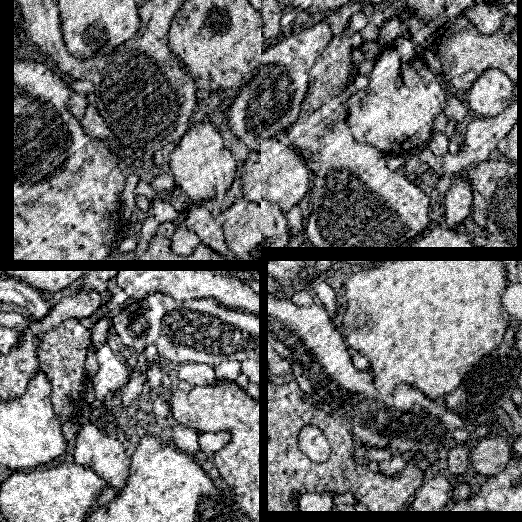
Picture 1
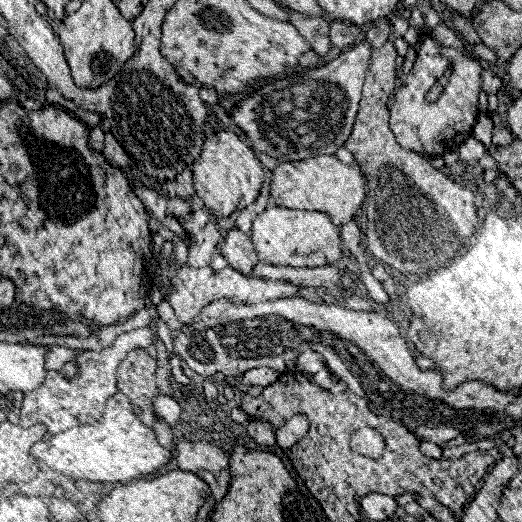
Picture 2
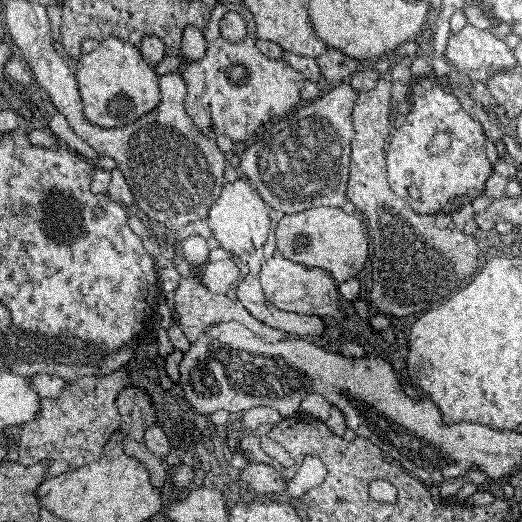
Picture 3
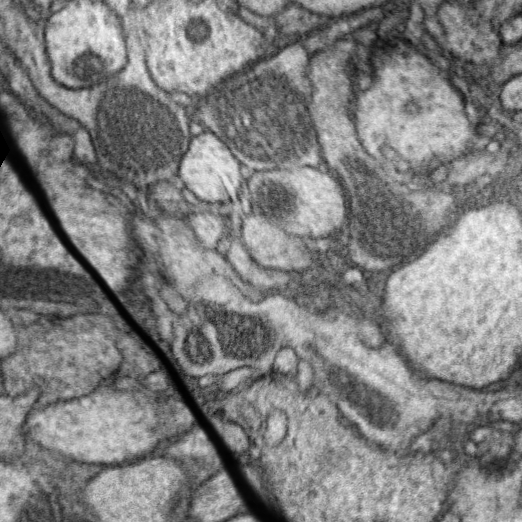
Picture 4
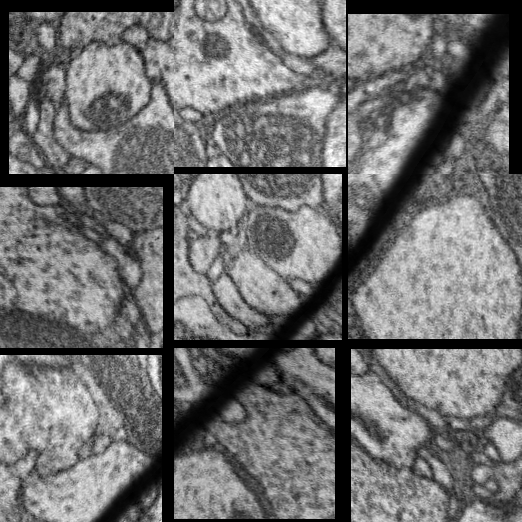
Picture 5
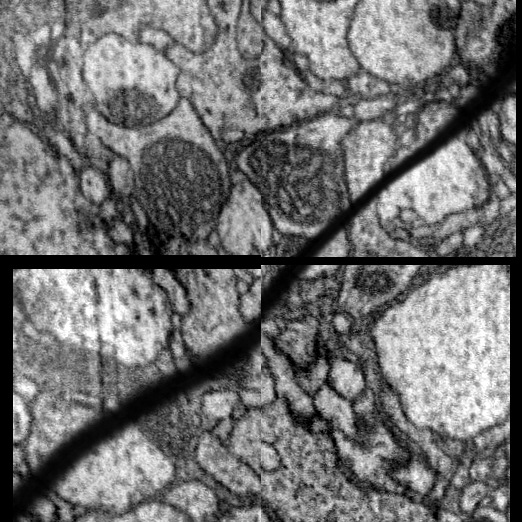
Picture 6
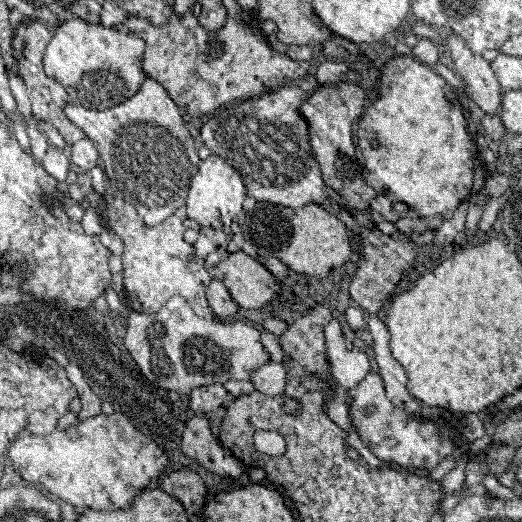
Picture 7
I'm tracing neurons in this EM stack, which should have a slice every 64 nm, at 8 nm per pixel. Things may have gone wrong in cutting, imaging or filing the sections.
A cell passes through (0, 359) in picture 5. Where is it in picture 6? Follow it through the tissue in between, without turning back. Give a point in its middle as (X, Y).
(23, 385)

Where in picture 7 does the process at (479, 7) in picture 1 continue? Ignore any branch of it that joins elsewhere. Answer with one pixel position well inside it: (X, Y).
(521, 45)

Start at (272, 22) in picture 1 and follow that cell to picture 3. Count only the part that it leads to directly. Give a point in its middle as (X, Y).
(308, 67)

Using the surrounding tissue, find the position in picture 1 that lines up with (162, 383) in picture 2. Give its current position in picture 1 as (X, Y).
(88, 360)

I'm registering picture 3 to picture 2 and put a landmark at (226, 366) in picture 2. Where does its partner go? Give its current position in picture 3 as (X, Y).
(230, 400)

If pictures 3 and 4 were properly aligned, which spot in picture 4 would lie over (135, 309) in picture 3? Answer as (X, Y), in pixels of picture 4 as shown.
(117, 265)

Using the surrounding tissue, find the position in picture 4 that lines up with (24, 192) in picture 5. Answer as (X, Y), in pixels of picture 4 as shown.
(36, 152)

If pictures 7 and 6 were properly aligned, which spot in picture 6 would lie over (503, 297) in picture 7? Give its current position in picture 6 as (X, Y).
(495, 313)

